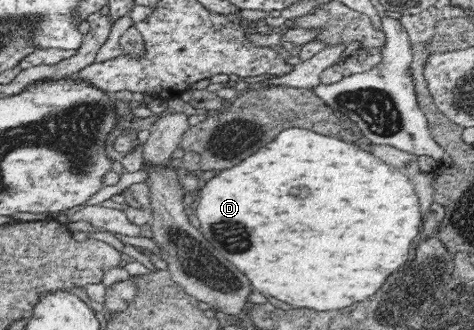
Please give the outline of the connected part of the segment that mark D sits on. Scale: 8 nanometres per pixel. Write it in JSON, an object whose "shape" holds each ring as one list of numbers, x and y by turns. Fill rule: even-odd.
{"shape":[[304,128,284,129,267,147,259,149,255,155,241,161,237,167,221,171,217,177,207,181,196,194,196,202,190,210,199,219,199,230,203,237,207,238,219,257,225,257,251,281,253,291,258,291,264,297,271,296,283,303,288,303,293,308,305,307,315,311,343,309,371,297,385,283,385,279,409,259,411,243,419,235,419,225,421,225,419,199,415,195,411,181,405,175,401,175,395,167,383,163,381,159,373,157,371,153,359,149,353,143,317,135,316,132]]}

